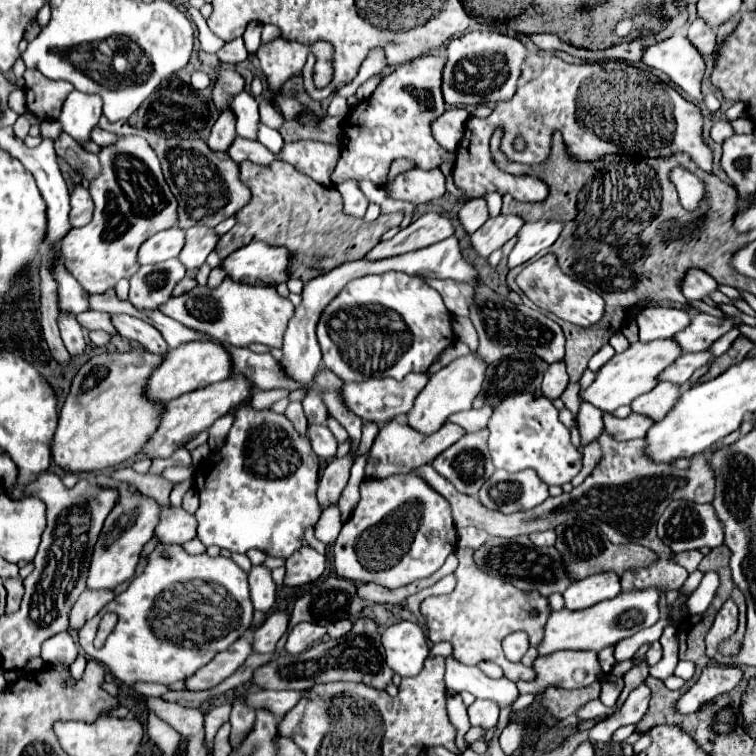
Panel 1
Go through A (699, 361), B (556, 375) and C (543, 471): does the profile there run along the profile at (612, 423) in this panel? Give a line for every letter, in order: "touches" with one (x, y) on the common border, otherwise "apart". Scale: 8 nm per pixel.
A: apart
B: apart
C: apart

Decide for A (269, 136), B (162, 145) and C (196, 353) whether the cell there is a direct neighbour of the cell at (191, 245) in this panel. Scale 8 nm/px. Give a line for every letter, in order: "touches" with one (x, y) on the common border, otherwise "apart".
A: apart
B: touches (200, 223)
C: apart

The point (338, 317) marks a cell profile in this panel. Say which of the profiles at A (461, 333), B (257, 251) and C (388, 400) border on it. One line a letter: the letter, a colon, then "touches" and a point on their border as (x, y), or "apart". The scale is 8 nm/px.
A: touches (452, 329)
B: apart
C: touches (386, 376)

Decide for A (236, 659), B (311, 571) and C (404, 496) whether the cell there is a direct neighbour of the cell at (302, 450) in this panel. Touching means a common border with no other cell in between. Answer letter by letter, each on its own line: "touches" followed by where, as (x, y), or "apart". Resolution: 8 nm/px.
A: apart
B: touches (294, 551)
C: apart

